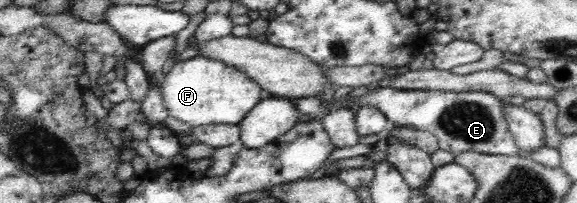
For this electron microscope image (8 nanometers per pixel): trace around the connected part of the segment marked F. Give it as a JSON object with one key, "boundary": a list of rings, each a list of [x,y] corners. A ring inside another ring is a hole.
{"boundary":[[[195,56],[178,61],[165,74],[161,85],[162,98],[172,118],[189,126],[206,124],[239,124],[260,101],[262,87],[235,67],[228,67],[216,60]]]}

